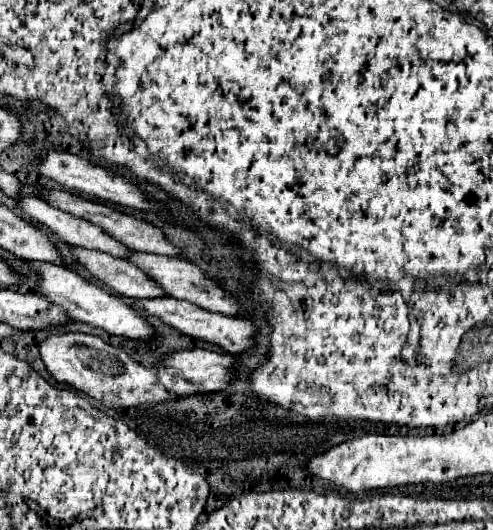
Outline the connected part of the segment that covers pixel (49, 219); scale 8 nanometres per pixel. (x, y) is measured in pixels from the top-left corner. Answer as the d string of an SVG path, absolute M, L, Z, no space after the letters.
M20 198L18 204L24 208L24 212L34 222L48 226L54 234L58 234L64 242L68 242L72 246L100 250L100 252L112 254L116 258L128 258L128 254L132 254L132 250L128 246L114 240L110 234L102 232L100 226L94 226L92 222L88 222L84 218L62 212L44 200Z

